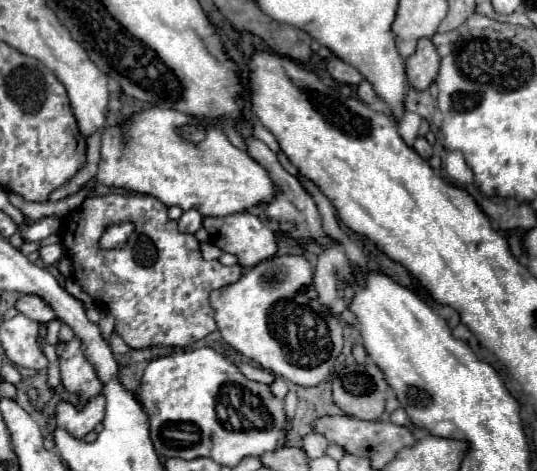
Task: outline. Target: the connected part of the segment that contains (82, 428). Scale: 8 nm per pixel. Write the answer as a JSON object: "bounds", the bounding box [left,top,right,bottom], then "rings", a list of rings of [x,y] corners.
{"bounds":[57,394,105,438],"rings":[[[101,394],[91,398],[81,410],[77,410],[69,402],[61,402],[57,406],[57,426],[67,430],[75,438],[83,438],[99,422],[103,422],[103,414],[105,414],[105,398]]]}

